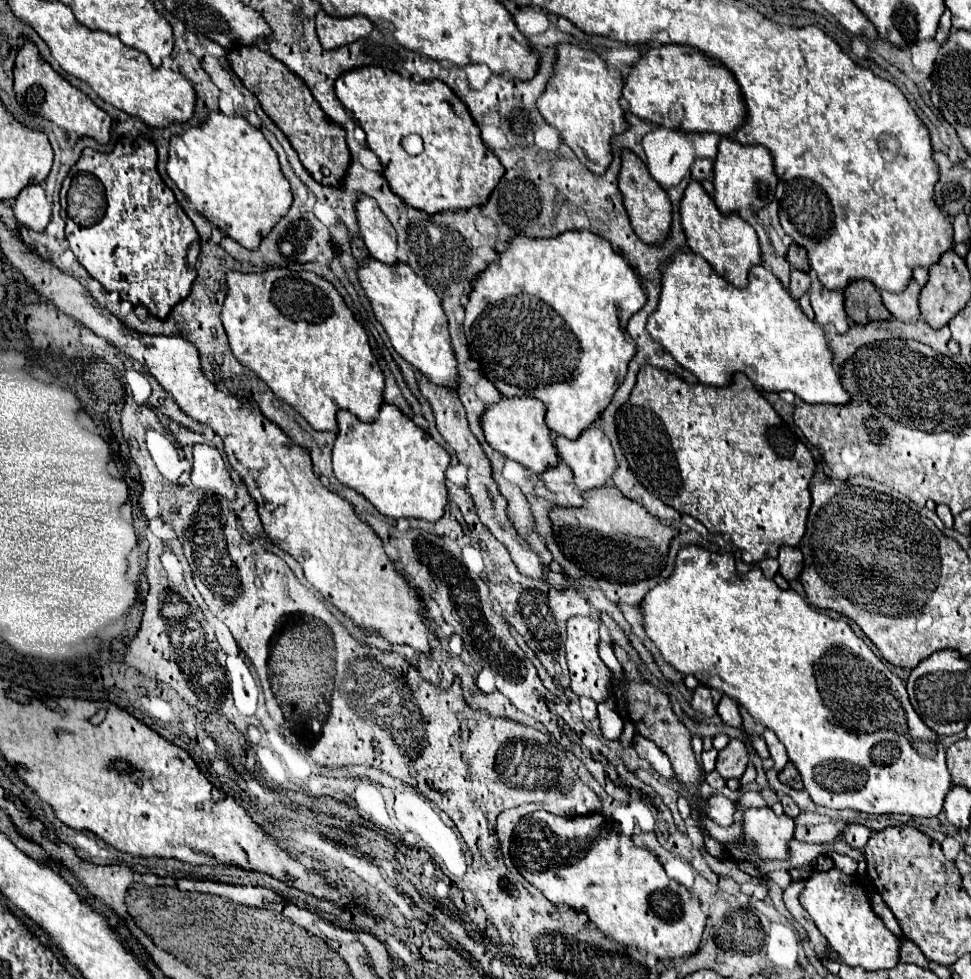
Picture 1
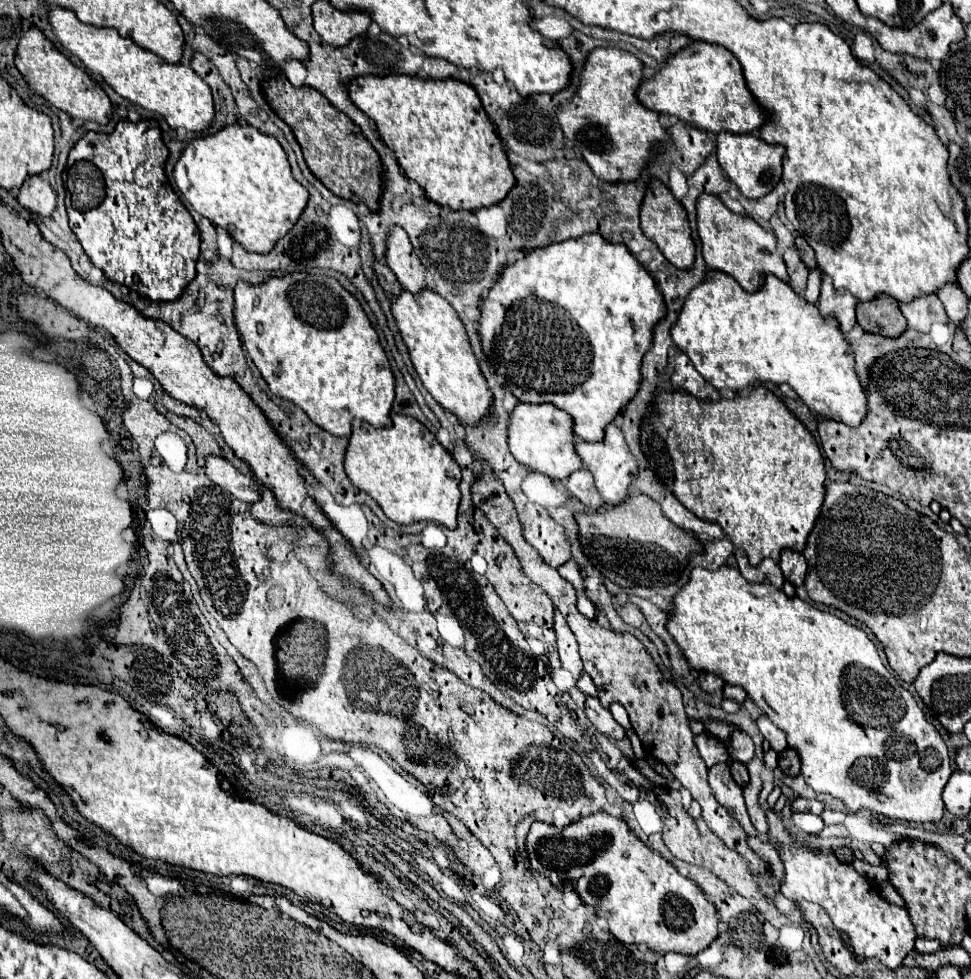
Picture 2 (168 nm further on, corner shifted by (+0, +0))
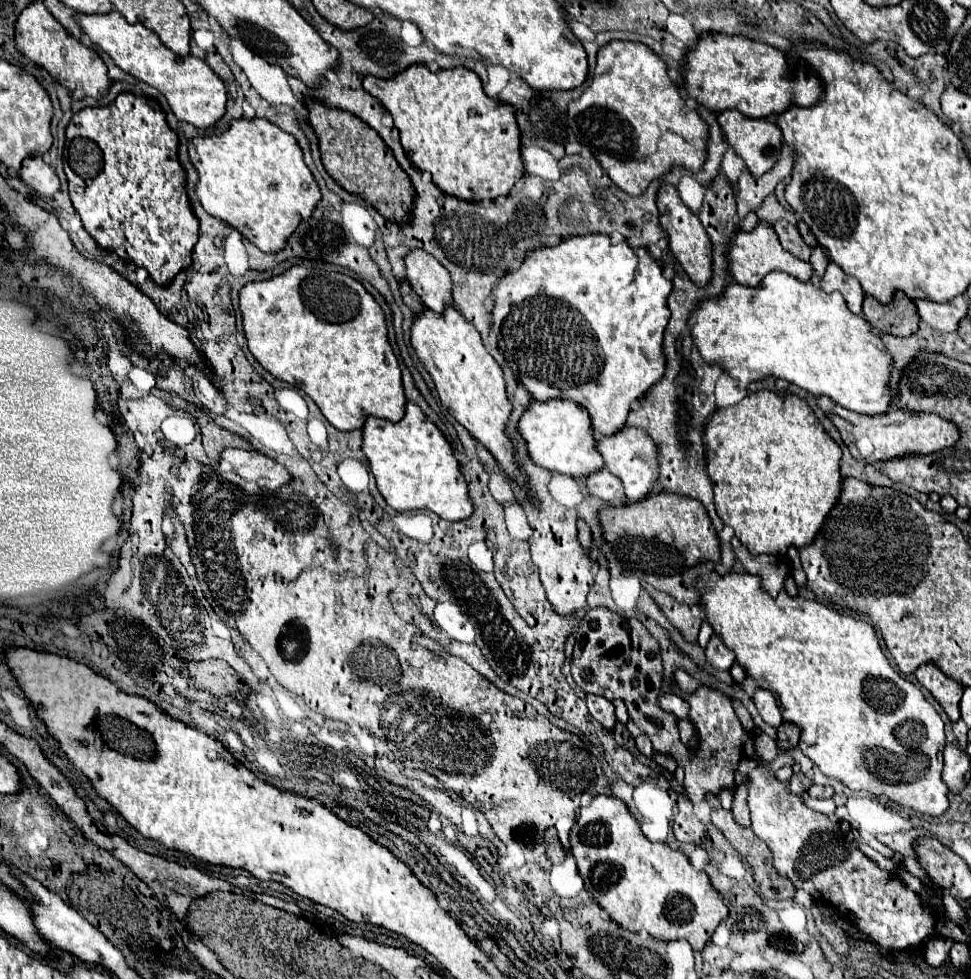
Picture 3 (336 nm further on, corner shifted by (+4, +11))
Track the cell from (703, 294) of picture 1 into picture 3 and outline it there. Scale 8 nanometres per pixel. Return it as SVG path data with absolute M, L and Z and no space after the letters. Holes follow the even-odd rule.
M784 271L768 273L758 287L744 287L738 283L726 285L720 299L704 299L692 313L688 327L706 361L718 361L730 373L740 389L750 381L764 377L786 379L812 395L828 395L834 403L860 415L886 415L892 405L888 387L892 355L882 337L874 333L862 315L854 315L840 293L824 293L814 283L802 283Z

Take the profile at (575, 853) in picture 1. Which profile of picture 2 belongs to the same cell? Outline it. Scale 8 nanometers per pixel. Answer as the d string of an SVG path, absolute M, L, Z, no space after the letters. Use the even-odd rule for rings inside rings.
M604 810L564 828L556 828L552 824L536 820L526 836L526 852L530 870L544 874L558 890L576 890L582 902L594 906L596 916L608 922L614 938L624 944L646 944L658 954L678 952L684 956L696 956L700 950L706 950L718 936L716 908L704 898L702 890L690 878L682 876L658 852L646 848L646 844L628 830L622 818L614 818Z

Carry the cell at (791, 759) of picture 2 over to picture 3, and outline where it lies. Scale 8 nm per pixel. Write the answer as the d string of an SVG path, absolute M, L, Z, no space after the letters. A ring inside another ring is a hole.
M784 721L780 727L778 727L778 747L782 749L782 751L788 751L788 749L792 749L792 747L796 747L798 745L798 735L800 735L800 731L798 731L798 727L794 725L794 723L788 723L788 721Z

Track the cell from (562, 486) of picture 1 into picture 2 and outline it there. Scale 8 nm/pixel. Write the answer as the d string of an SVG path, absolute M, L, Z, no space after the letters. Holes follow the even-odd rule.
M582 468L582 470L576 470L572 472L566 480L564 480L564 486L566 490L576 496L584 506L588 506L588 510L594 510L594 508L600 508L604 506L604 500L602 496L596 492L596 488L592 486L592 476Z

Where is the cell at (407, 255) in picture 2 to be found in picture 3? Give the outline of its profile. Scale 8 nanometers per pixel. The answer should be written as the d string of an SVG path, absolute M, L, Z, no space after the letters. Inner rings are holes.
M412 249L406 257L406 275L428 309L444 313L444 309L452 305L452 277L428 253Z

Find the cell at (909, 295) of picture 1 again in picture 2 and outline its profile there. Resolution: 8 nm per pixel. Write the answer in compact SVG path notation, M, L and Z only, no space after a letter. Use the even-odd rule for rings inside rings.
M936 294L918 296L906 304L902 302L900 312L908 320L908 328L914 328L918 332L928 332L934 322L946 322L948 320L944 306Z

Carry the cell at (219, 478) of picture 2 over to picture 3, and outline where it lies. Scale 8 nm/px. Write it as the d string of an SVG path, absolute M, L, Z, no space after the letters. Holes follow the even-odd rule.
M224 449L222 459L232 463L232 469L246 481L256 481L264 489L278 489L292 481L290 471L272 457L256 449Z

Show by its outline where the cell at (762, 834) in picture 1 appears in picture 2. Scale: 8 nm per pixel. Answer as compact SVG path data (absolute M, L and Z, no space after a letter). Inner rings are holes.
M808 812L792 814L792 822L798 830L802 830L807 834L822 832L822 828L824 828L824 822L822 822L820 815L808 814Z

